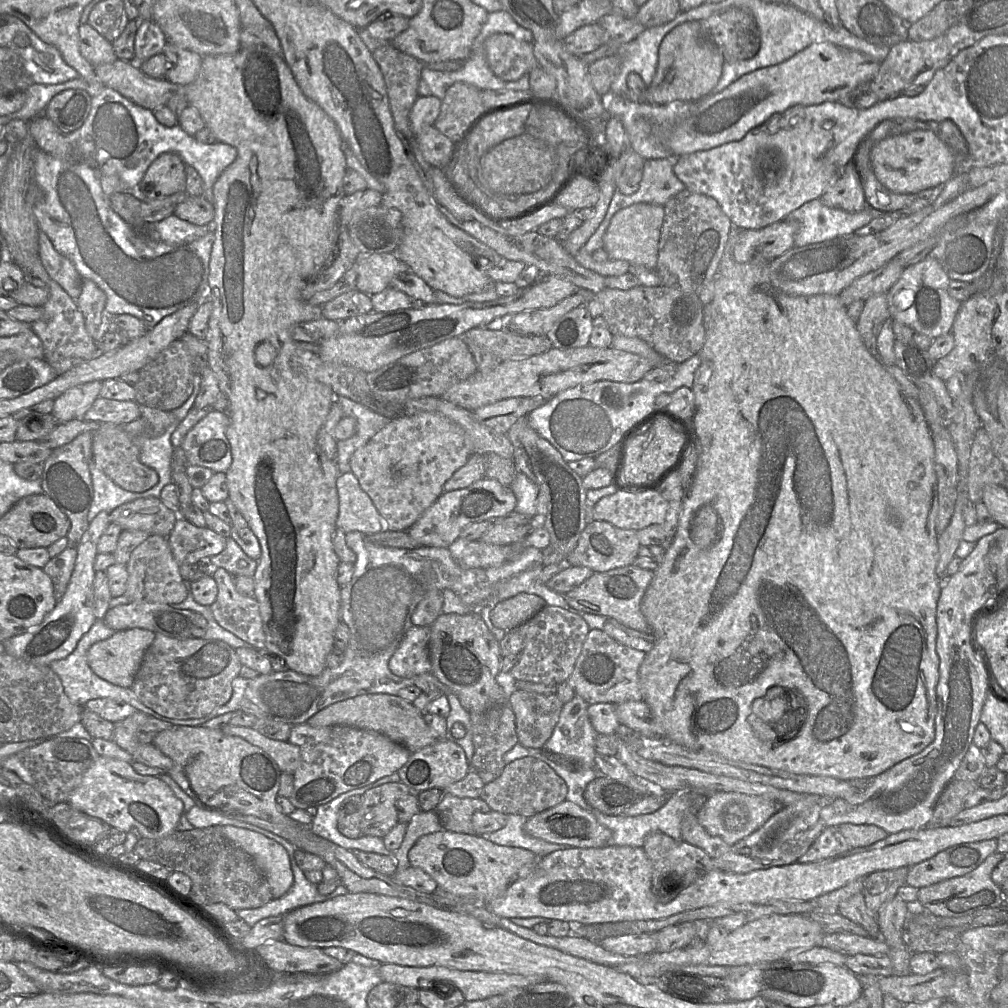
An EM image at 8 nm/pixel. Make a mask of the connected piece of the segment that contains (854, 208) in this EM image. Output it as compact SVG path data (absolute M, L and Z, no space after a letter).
M848 164L844 174L819 198L826 206L847 212L859 212L866 207L866 199L856 164Z

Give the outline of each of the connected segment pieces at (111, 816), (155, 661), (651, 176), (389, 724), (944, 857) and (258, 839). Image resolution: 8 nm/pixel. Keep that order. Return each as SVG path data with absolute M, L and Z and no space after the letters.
M99 756L85 771L68 803L110 826L146 838L162 838L178 829L184 812L183 802L158 776L138 774L131 763L108 756Z
M155 634L131 687L140 702L160 715L173 719L201 718L230 700L232 681L239 675L241 666L235 649L223 641L203 638L176 639Z
M673 158L647 159L644 162L643 176L638 190L624 195L615 190L606 217L607 228L614 214L636 203L649 203L664 206L673 196L686 187L673 171Z
M363 694L336 702L314 714L306 723L312 727L345 725L378 732L405 746L411 753L438 740L437 735L426 724L424 714L413 703L391 694Z
M995 838L958 844L909 867L906 885L924 888L946 879L963 876L977 868L997 849Z
M213 825L229 841L253 858L267 879L273 899L282 897L291 888L294 876L284 847L266 836L232 825Z

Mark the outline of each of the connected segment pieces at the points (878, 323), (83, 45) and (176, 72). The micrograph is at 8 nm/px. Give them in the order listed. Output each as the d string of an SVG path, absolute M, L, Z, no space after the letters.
M886 293L873 295L865 300L856 327L865 346L872 353L876 354L877 335L887 320L891 318Z
M88 23L79 26L78 37L80 53L93 67L112 63L117 59L111 43Z
M169 41L165 44L162 54L167 61L167 81L178 85L189 85L195 81L203 57Z

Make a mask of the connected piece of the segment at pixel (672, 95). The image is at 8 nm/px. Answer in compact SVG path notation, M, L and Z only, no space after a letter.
M697 20L687 21L684 24L681 24L675 27L663 38L660 44L660 47L659 47L658 63L657 63L656 72L655 72L655 75L654 75L654 78L651 84L648 85L646 89L640 94L629 94L629 88L628 88L628 94L626 96L630 100L642 102L646 104L651 104L651 105L664 105L664 104L668 104L673 101L701 101L702 99L706 98L709 95L709 93L713 90L713 88L718 83L722 75L723 63L724 63L724 58L723 58L723 54L721 53L721 51L712 42L710 42L708 39L702 36L700 21L697 21Z

